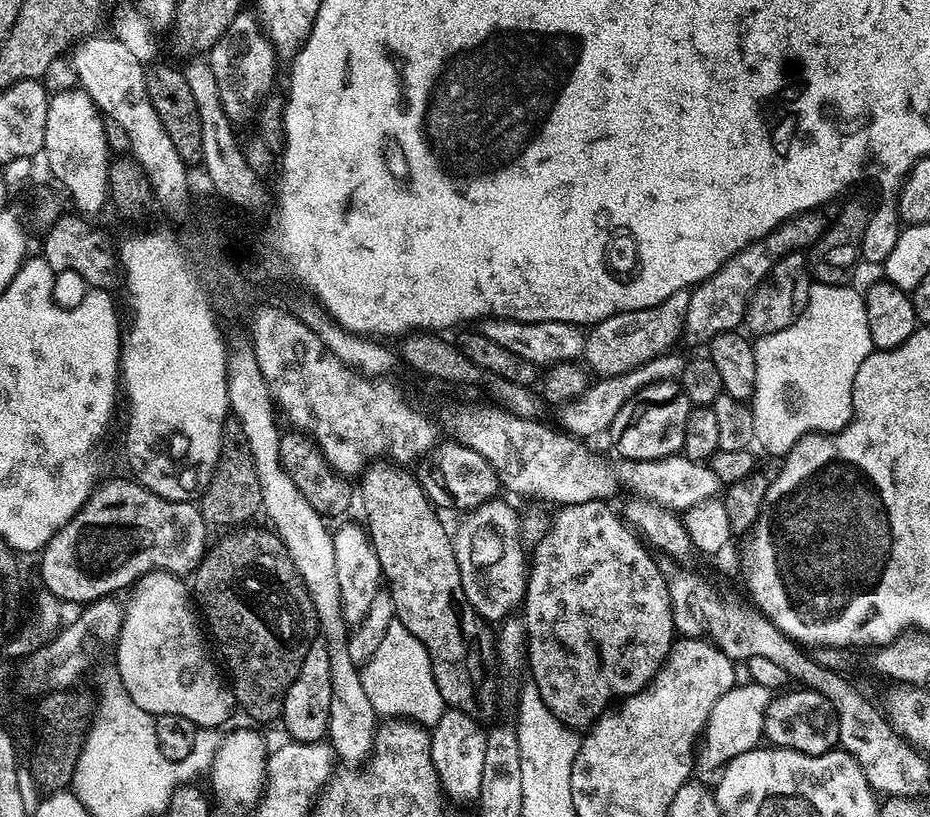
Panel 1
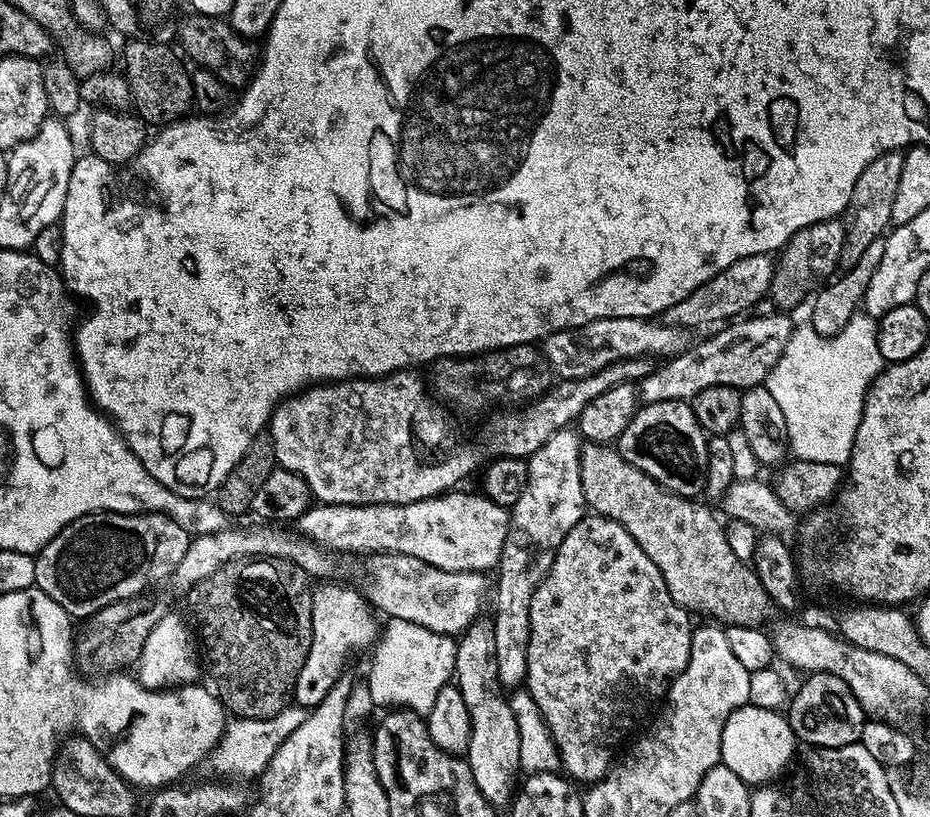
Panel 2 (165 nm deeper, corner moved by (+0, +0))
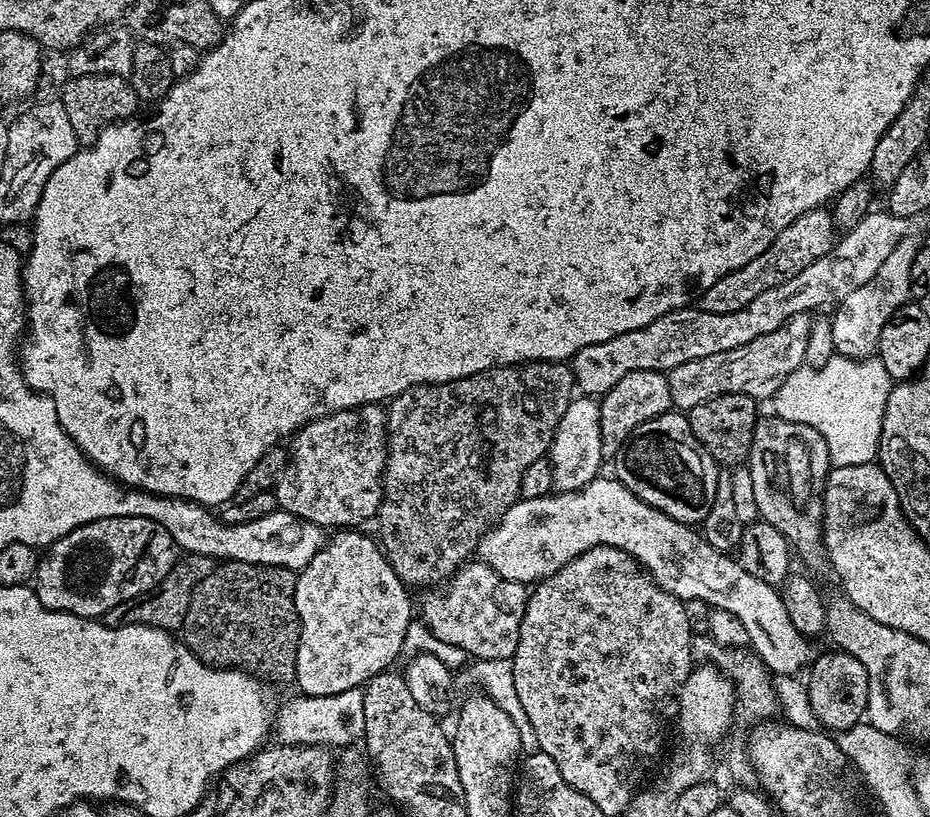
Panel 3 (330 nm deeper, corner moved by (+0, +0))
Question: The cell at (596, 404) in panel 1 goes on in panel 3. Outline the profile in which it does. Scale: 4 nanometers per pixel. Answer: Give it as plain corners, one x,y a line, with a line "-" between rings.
806,312
794,314
778,330
754,338
746,346
734,346
734,350
722,350
722,354
710,354
710,358
694,358
694,362
674,366
666,373
671,407
686,414
698,402
718,398
718,394
746,394
754,401
767,401
803,365
812,319

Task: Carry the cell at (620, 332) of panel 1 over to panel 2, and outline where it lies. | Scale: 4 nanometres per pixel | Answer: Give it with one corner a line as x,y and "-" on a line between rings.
768,254
742,258
738,262
726,266
726,270
714,274
714,278
710,278
710,282
698,286
698,290
694,290
686,298
682,298
682,302
674,302
674,306
670,306
670,310
662,313
663,323
695,330
695,328
704,328
707,324
717,323
716,325
719,325
721,322
731,321
733,318
747,313
752,310
747,310
747,308
754,307
760,299
768,296
773,267
773,257

